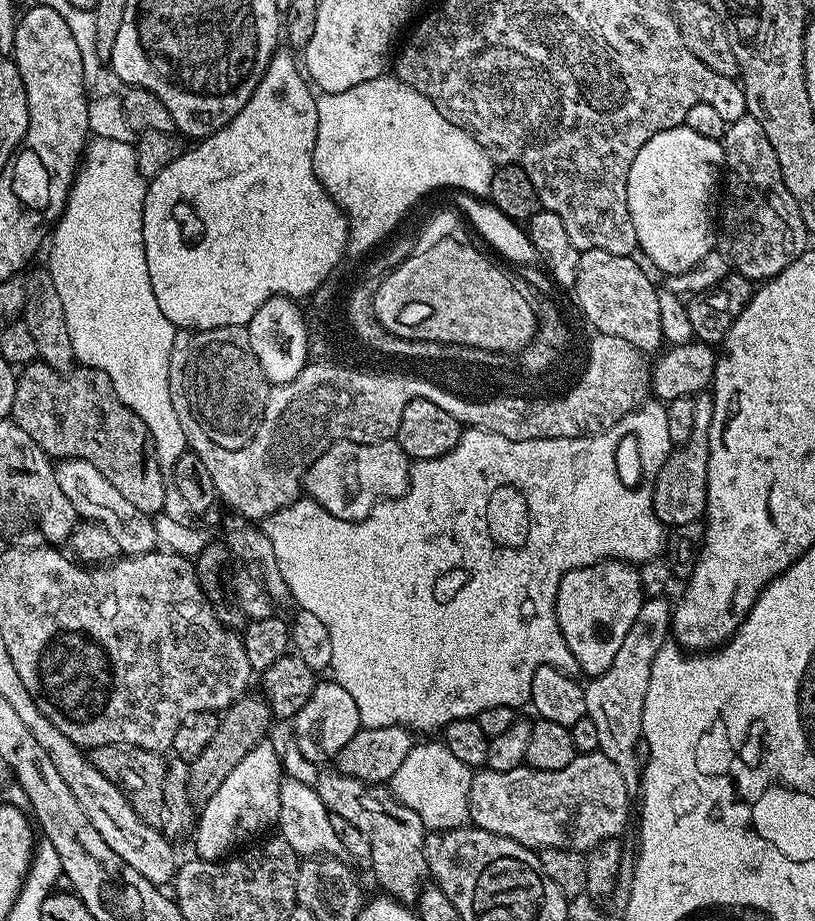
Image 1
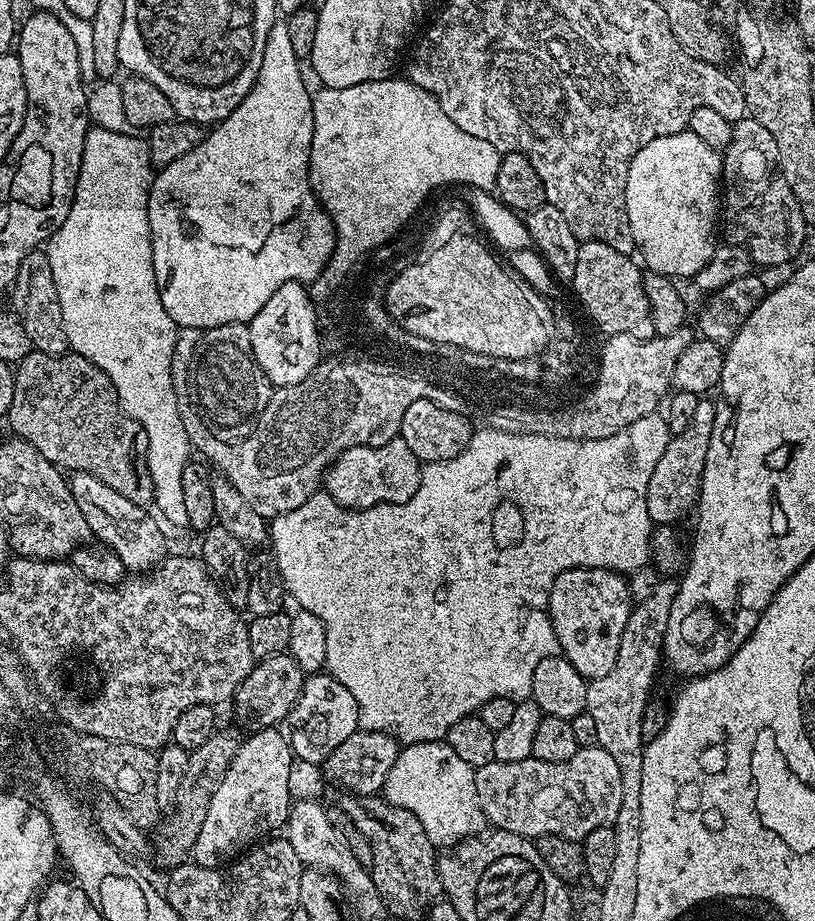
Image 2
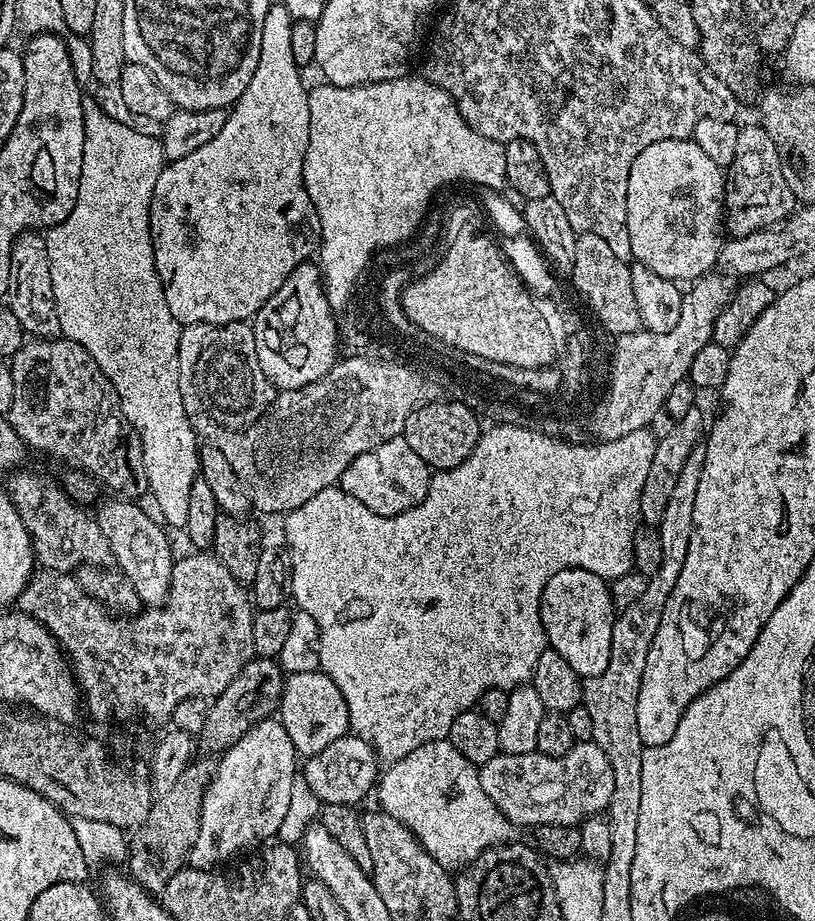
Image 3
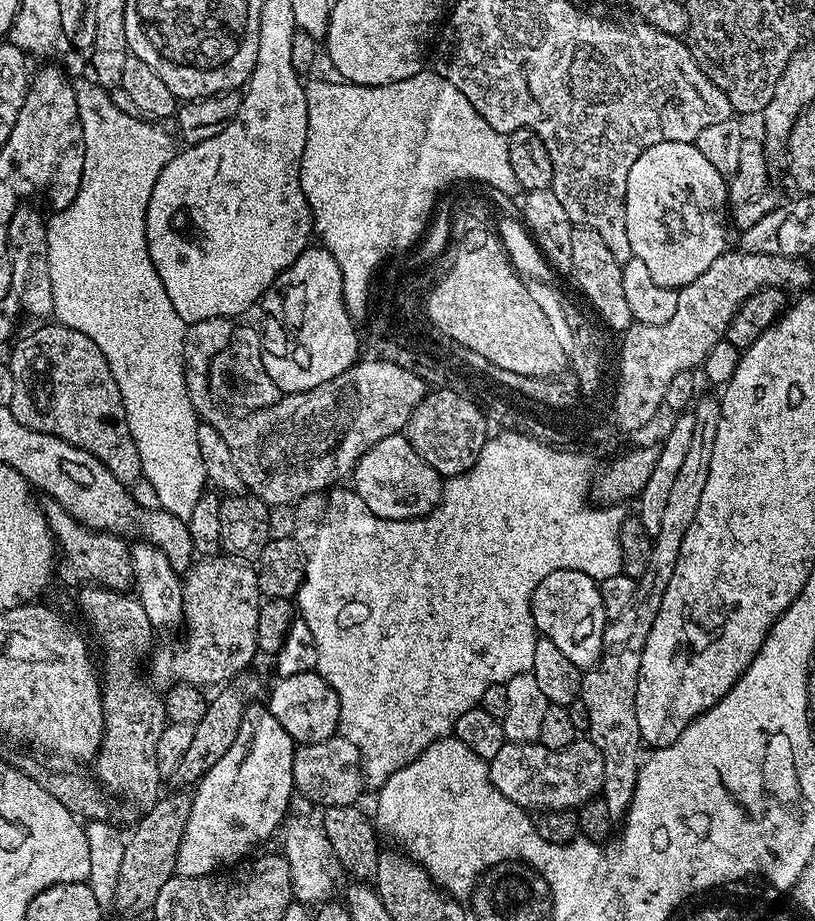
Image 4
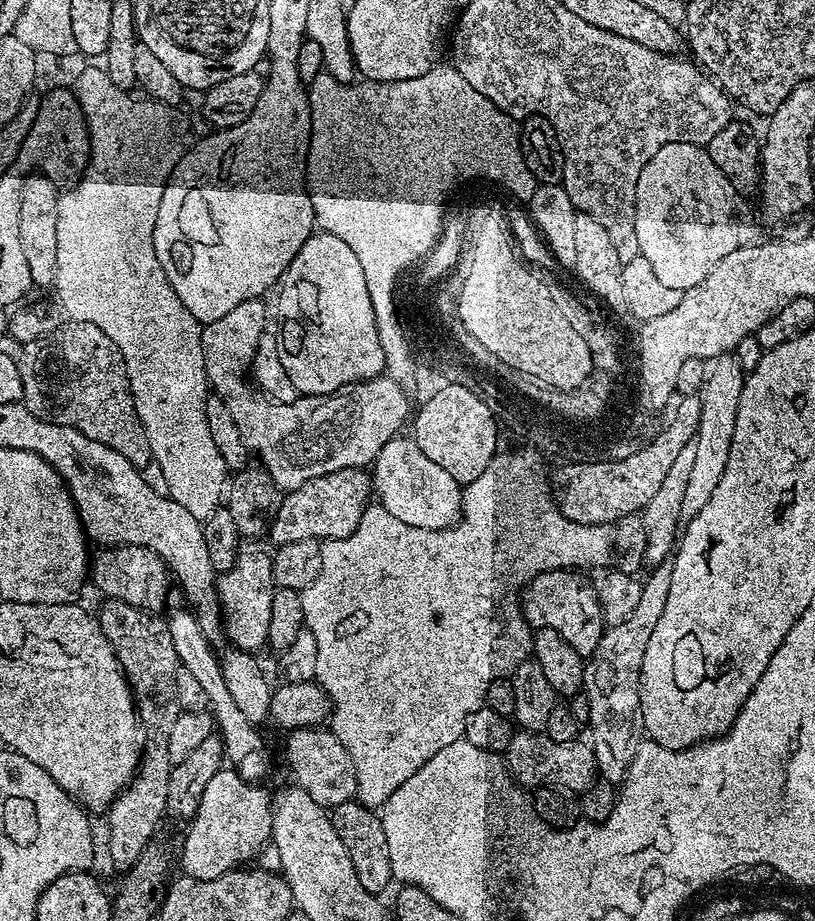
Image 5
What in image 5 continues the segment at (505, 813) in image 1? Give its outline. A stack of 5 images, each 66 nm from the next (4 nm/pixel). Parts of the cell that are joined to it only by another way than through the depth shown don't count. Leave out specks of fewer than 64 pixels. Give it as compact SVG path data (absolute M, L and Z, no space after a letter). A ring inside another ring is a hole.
M523 730L513 731L506 753L508 774L519 787L525 790L554 788L561 794L582 793L593 787L598 773L596 771L596 753L587 743L580 743L555 744L553 740L549 740L543 734Z

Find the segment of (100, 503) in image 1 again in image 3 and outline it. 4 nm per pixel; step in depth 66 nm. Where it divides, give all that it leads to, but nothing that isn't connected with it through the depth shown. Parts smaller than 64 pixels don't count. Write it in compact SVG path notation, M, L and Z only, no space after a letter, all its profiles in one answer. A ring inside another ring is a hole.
M128 498L112 499L116 500L108 500L100 509L95 510L94 517L98 526L102 528L102 533L109 539L115 567L123 572L124 577L130 582L130 586L134 586L134 590L138 590L141 605L159 606L168 597L174 563L172 544L168 541L167 536L169 533L155 519L152 521L136 505L139 503Z

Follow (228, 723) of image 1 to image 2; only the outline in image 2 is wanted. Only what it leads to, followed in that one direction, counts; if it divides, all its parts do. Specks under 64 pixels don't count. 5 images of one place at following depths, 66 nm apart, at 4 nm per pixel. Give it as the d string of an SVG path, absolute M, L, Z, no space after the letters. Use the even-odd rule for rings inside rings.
M221 727L202 746L188 753L186 774L182 774L182 783L178 786L176 804L170 814L161 819L155 829L156 856L171 870L189 859L192 848L198 842L198 834L202 830L202 822L206 822L206 810L210 806L210 798L214 798L214 790L224 781L226 770L230 770L230 762L234 762L234 754L238 754L242 743L242 735L236 728Z

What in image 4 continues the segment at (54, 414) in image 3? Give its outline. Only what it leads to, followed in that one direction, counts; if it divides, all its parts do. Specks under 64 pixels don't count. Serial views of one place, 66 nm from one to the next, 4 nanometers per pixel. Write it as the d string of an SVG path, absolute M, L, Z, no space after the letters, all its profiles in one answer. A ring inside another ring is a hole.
M59 322L44 325L11 345L10 367L16 387L12 413L34 430L51 432L77 448L93 452L119 480L139 481L142 473L138 446L128 429L118 382L114 382L102 350L78 330Z

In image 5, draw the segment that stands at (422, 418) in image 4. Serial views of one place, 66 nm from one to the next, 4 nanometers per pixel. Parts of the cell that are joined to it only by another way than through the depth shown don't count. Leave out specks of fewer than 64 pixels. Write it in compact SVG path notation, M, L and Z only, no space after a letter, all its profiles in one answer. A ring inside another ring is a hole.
M452 385L446 387L446 390L436 388L432 394L417 410L410 436L430 461L442 466L461 486L474 482L474 478L478 478L478 474L482 474L492 457L497 455L498 420L485 411L486 405L481 403L478 396L470 394L465 388L455 388Z

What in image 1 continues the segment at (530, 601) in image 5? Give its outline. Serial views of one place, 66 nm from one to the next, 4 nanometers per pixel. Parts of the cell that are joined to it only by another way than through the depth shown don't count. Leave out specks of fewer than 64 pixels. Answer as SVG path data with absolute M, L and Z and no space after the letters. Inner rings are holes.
M599 560L596 564L575 568L564 575L556 595L556 617L562 638L566 638L570 654L574 654L576 667L581 673L585 672L585 677L600 676L610 670L610 665L618 655L630 626L634 626L634 618L638 618L638 610L642 610L645 599L640 569L626 560Z

